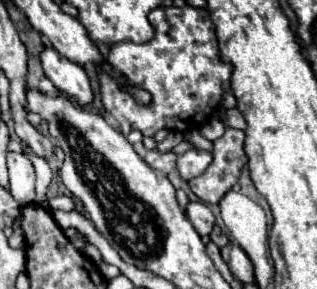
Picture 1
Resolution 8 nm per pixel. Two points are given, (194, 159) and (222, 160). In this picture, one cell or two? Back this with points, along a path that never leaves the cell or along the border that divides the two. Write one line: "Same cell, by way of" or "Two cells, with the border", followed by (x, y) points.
Two cells, with the border (188, 181), (201, 176), (207, 170), (211, 162), (213, 162), (212, 151)

